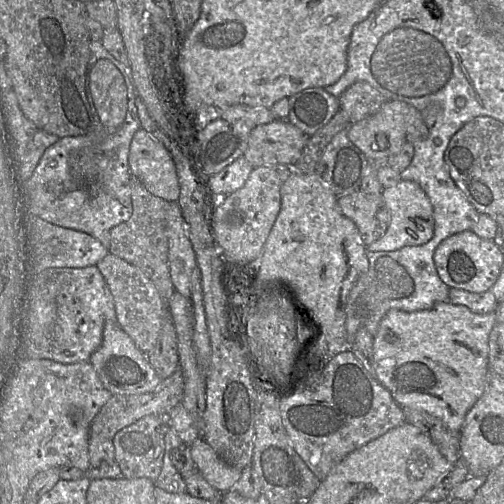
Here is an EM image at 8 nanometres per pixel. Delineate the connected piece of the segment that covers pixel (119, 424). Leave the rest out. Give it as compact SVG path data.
M178 369L168 379L162 381L157 390L138 395L112 396L95 416L90 427L90 437L94 439L113 440L114 436L126 426L147 415L168 415L168 413L182 402L184 395L184 377Z

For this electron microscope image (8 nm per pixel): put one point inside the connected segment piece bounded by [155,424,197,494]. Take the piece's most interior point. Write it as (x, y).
(178, 465)

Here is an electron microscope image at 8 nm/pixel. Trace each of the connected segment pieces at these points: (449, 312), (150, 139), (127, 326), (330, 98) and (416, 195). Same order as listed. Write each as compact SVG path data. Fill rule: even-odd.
M437 302L431 309L406 312L389 310L373 337L375 378L401 407L427 412L439 418L451 431L460 433L466 414L483 395L489 374L488 341L495 313L476 314L465 306Z
M145 129L133 136L129 151L131 174L155 196L177 201L180 184L176 165L167 148Z
M108 252L96 266L113 296L118 324L144 354L149 354L154 349L163 327L171 321L166 302L142 271L126 260Z
M308 88L289 97L287 120L305 135L312 136L325 126L339 109L339 98L328 93L325 88Z
M400 179L394 186L383 187L382 197L389 211L389 225L382 237L366 246L366 252L394 251L405 246L423 245L433 237L433 206L416 182Z

